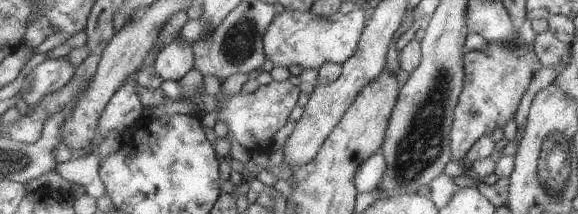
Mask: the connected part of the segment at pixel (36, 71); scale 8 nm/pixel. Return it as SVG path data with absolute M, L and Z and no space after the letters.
M62 57L46 59L30 69L27 77L31 81L31 91L20 93L21 99L26 104L36 104L43 95L51 94L61 89L65 83L69 83L73 73L75 73L75 67L69 65Z

